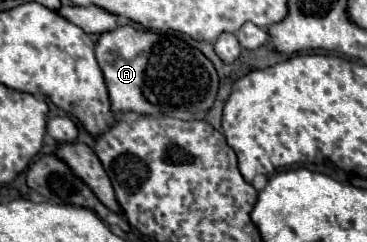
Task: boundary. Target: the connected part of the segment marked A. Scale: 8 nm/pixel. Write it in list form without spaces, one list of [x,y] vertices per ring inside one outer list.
[[[122,25],[114,31],[102,33],[96,43],[96,59],[104,73],[112,111],[136,111],[140,115],[154,115],[160,117],[172,109],[186,109],[190,113],[208,111],[218,93],[218,73],[212,61],[196,47],[184,43],[184,39],[176,33],[154,33],[136,29],[134,25]]]

